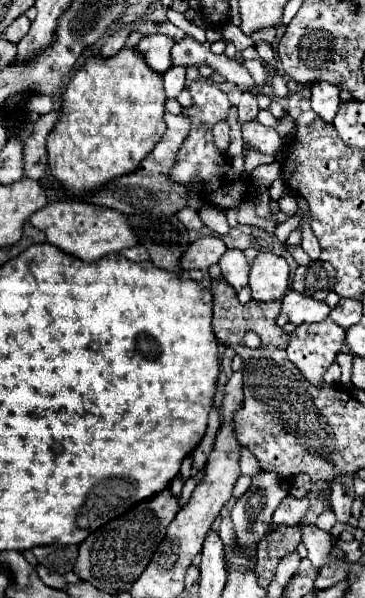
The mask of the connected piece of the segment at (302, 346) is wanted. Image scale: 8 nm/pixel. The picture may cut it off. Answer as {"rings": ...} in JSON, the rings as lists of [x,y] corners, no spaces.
{"rings":[[[327,317],[321,323],[299,325],[291,333],[287,357],[301,371],[301,375],[313,383],[313,387],[323,387],[323,375],[335,361],[337,353],[343,349],[343,343],[345,331],[337,327],[331,317]]]}

